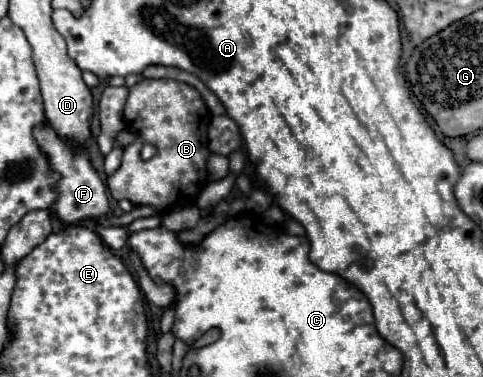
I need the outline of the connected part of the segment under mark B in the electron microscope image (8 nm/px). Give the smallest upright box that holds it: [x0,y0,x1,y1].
[108,80,210,212]

